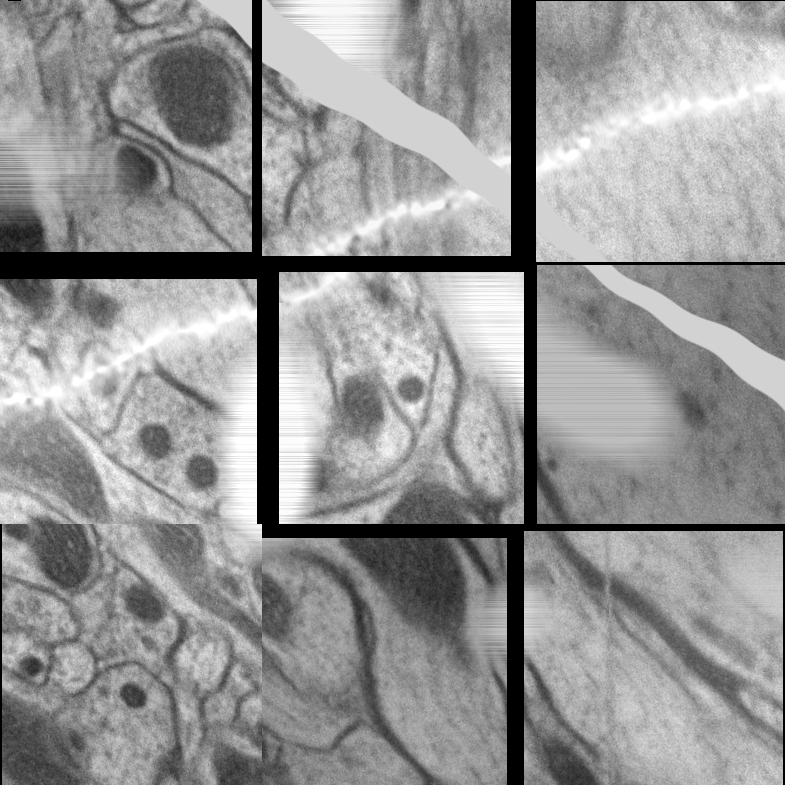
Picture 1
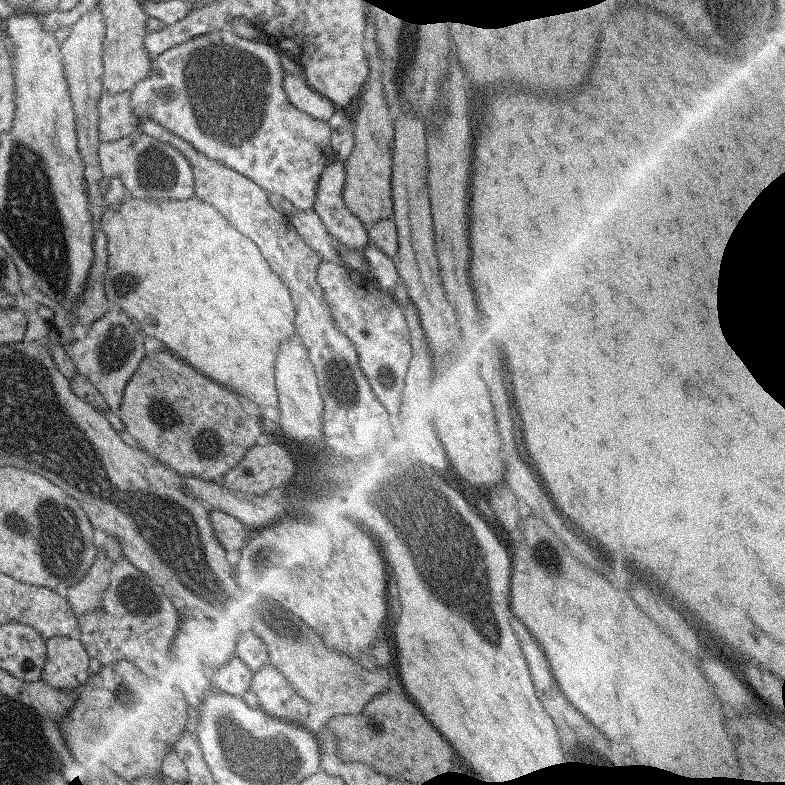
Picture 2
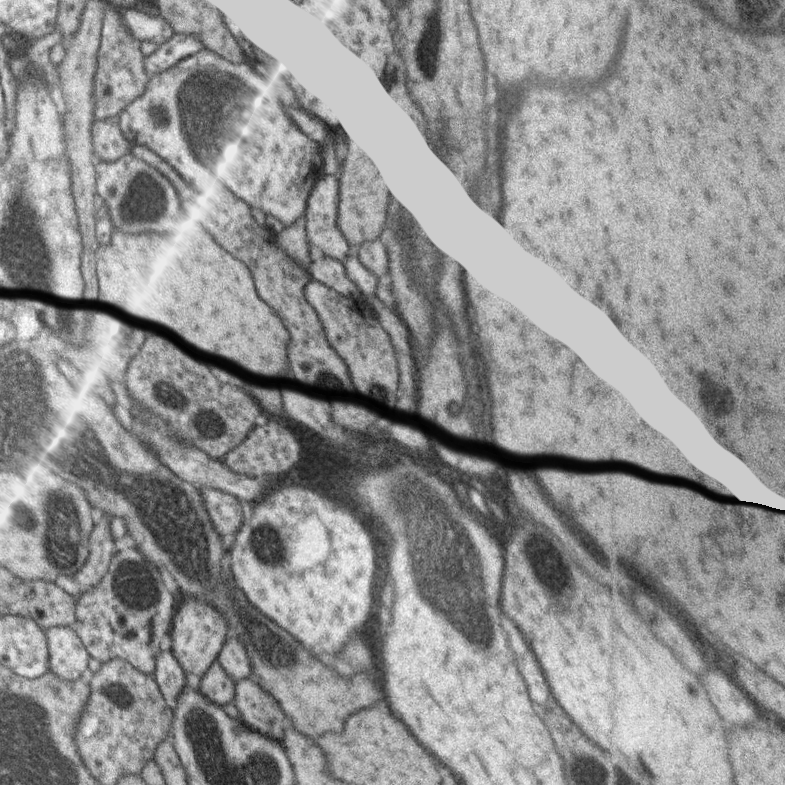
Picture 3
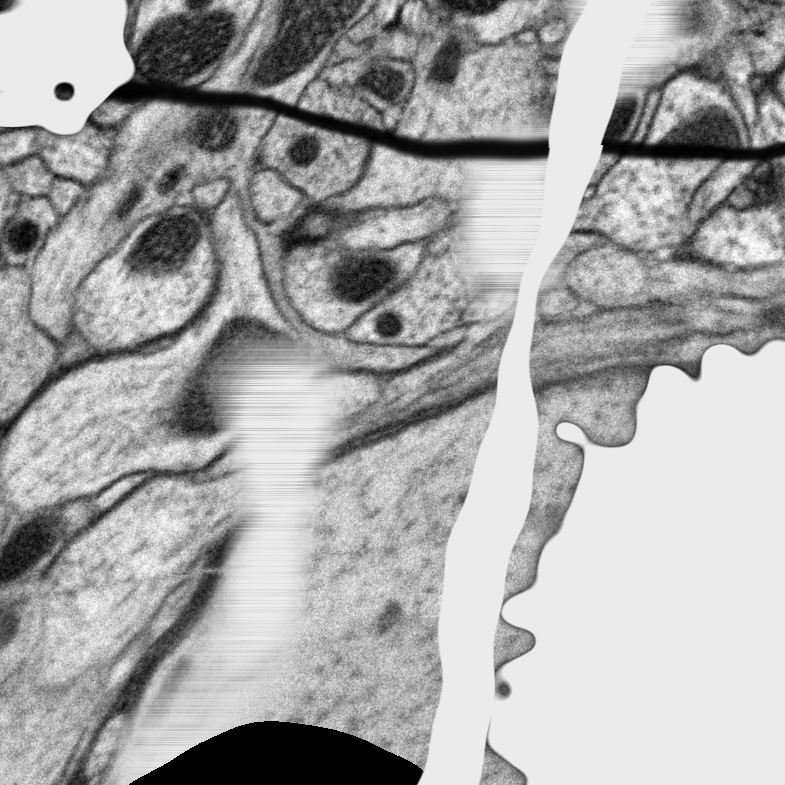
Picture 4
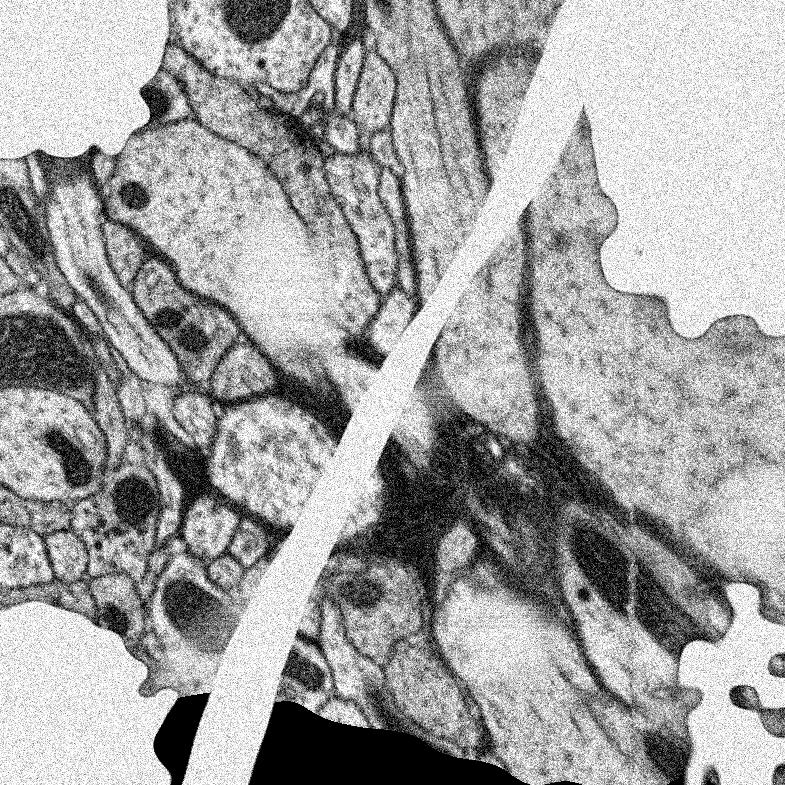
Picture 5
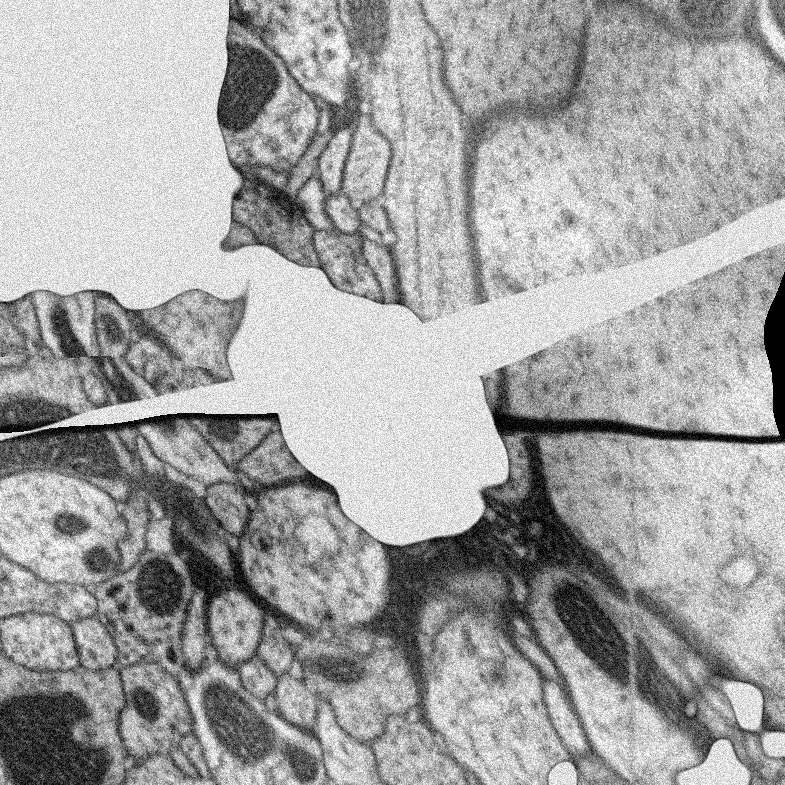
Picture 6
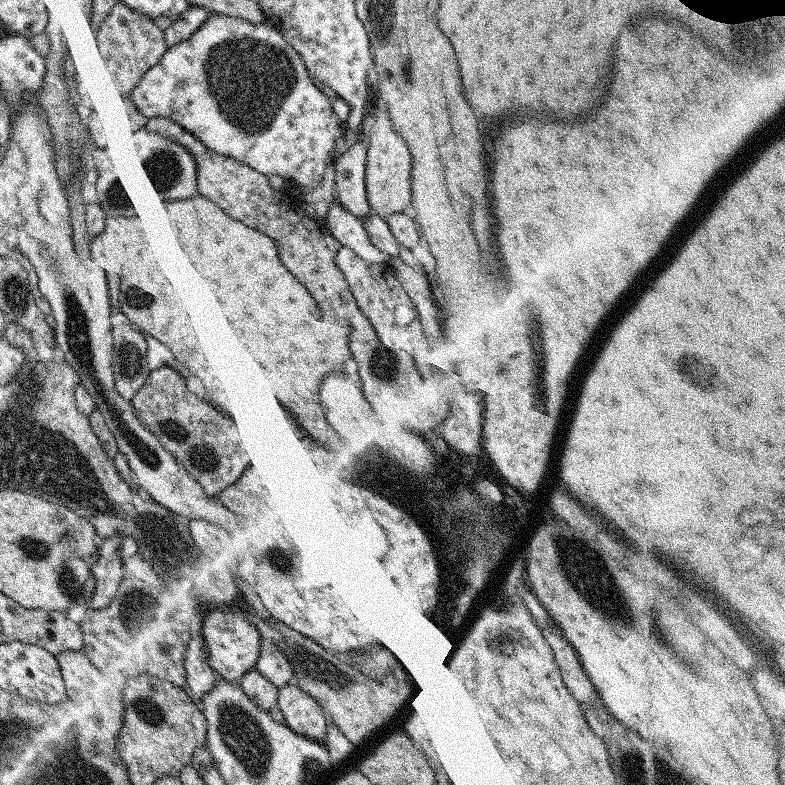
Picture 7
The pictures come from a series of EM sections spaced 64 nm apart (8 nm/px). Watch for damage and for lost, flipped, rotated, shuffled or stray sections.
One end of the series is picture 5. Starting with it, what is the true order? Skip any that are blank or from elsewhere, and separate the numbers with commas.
5, 6, 7, 3, 2, 1, 4

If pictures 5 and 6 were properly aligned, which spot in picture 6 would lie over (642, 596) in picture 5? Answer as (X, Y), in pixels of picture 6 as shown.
(643, 677)

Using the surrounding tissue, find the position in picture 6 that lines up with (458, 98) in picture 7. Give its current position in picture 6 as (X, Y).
(446, 86)

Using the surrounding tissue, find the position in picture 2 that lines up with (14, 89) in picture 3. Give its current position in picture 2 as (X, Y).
(23, 72)

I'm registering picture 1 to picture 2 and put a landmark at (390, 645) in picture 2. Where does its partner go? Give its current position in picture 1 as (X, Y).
(363, 678)

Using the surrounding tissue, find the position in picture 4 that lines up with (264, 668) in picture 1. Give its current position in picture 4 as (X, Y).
(103, 240)

